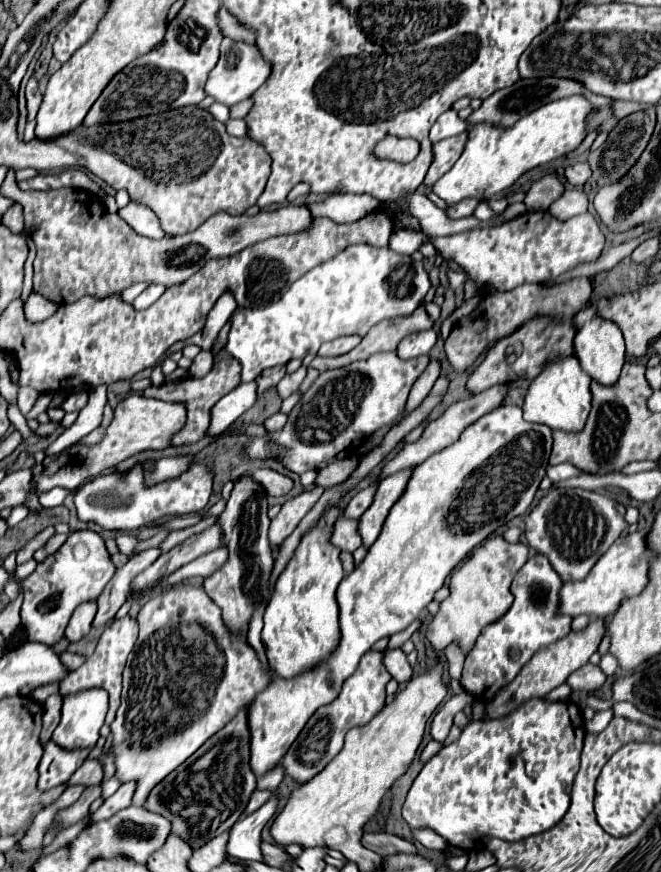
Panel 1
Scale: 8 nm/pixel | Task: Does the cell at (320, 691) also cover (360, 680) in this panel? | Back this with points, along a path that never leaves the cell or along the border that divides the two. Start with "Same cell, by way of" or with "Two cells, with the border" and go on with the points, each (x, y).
Two cells, with the border (305, 728), (307, 721), (313, 716), (313, 713), (317, 712), (317, 709), (328, 705), (337, 698), (342, 682), (357, 670), (361, 657), (371, 652)

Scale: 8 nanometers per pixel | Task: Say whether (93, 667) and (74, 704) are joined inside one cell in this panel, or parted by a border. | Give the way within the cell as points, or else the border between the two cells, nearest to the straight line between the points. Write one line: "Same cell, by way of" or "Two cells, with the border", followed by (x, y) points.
Two cells, with the border (63, 695), (77, 694), (79, 693), (79, 691), (82, 690), (99, 688), (105, 690), (108, 693), (108, 709)

